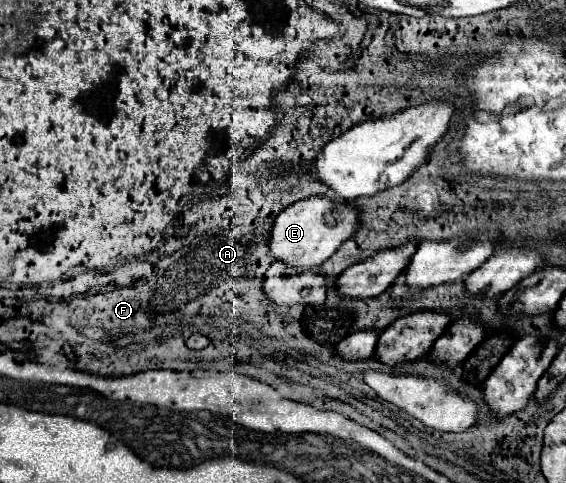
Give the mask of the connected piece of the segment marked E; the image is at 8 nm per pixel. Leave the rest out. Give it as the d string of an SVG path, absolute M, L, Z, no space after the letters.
M306 198L300 200L278 214L272 224L268 248L272 260L286 264L290 270L286 274L296 274L304 268L320 266L328 260L342 242L346 242L358 228L358 208L332 198Z

